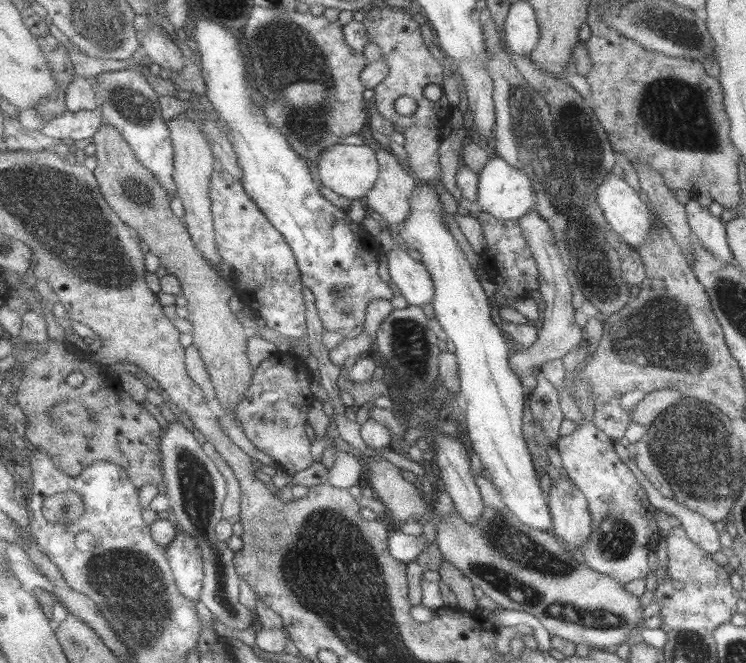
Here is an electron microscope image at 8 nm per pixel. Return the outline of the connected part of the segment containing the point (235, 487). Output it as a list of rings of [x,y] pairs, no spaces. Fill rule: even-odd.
[[[203,439],[203,448],[207,454],[218,464],[220,471],[227,479],[227,487],[229,494],[227,494],[226,501],[224,502],[224,518],[231,522],[239,522],[241,520],[242,508],[242,485],[237,477],[235,477],[234,470],[229,466],[229,463],[216,451],[216,448]]]

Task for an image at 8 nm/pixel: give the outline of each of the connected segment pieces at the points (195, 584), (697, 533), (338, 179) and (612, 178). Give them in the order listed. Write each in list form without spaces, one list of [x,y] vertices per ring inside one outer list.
[[[180,531],[166,549],[180,591],[193,602],[201,600],[206,573],[198,540]]]
[[[613,440],[612,445],[619,460],[630,468],[631,473],[637,478],[637,482],[641,484],[649,502],[656,510],[662,510],[669,516],[677,518],[680,526],[686,532],[687,538],[705,552],[714,553],[720,550],[721,544],[718,539],[718,532],[712,522],[675,502],[671,497],[667,498],[659,494],[638,470],[634,459],[628,457],[626,448],[618,440]]]
[[[337,144],[333,148],[327,148],[327,152],[323,153],[322,158],[318,160],[317,168],[318,176],[325,187],[351,201],[367,196],[382,175],[378,154],[367,144],[359,146]]]
[[[611,172],[598,184],[597,203],[610,228],[637,248],[652,227],[651,208],[641,193]]]

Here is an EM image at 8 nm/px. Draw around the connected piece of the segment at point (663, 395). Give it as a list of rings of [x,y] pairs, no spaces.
[[[658,389],[645,393],[643,398],[630,409],[631,424],[649,428],[659,414],[663,414],[667,408],[677,404],[682,398],[683,395],[673,389]]]

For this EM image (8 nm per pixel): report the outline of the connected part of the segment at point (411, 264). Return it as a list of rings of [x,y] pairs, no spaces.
[[[395,243],[387,258],[391,279],[409,305],[423,307],[434,301],[435,283],[422,261],[418,262]]]

